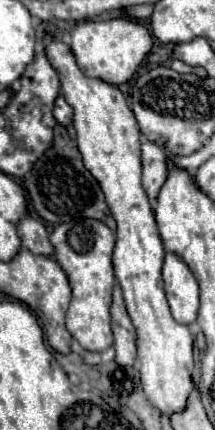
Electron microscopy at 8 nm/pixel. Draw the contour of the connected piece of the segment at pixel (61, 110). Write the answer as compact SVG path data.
M57 97L57 101L55 101L55 119L57 119L57 123L59 125L63 125L63 127L67 127L69 123L71 123L71 117L73 117L73 109L71 109L71 105L67 105L67 101L63 99L63 97Z

